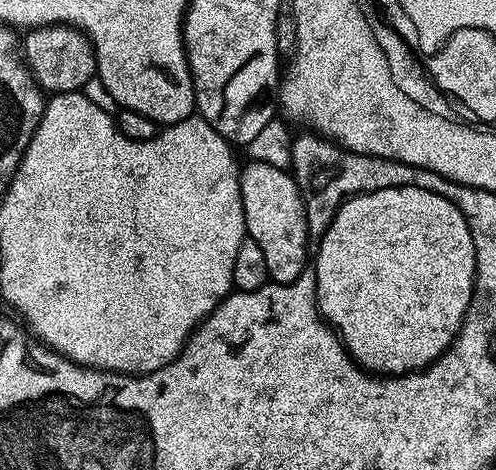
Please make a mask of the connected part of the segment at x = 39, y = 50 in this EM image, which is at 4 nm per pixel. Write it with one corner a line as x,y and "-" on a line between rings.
40,25
29,30
25,37
20,45
24,64
38,88
47,94
77,93
85,90
90,80
95,80
94,49
83,30
73,25

